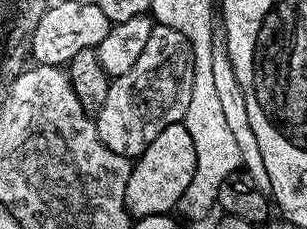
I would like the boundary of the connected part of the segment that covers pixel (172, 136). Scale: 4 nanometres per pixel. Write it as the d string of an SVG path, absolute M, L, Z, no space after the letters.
M183 123L169 125L157 133L155 140L134 160L125 189L124 205L127 210L131 213L174 212L179 198L193 181L196 165L197 149L187 126Z

